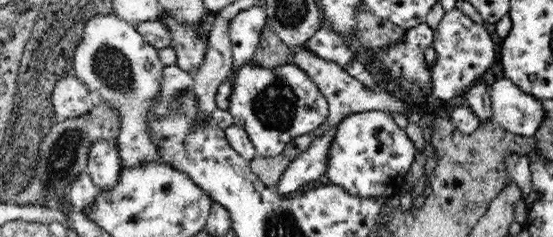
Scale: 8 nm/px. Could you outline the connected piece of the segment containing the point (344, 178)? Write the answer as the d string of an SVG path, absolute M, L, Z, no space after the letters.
M379 109L348 114L337 127L326 160L330 184L361 198L389 198L405 189L403 178L412 168L417 149L393 117Z

